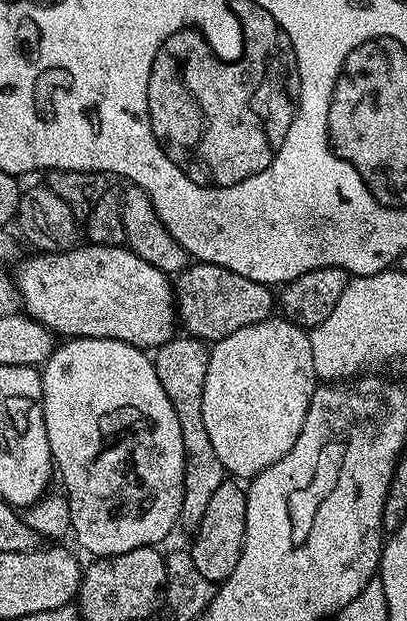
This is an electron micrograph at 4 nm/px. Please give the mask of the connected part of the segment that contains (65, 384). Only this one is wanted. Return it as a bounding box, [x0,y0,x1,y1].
[42,337,185,558]

